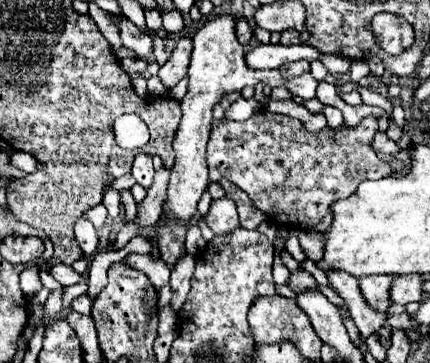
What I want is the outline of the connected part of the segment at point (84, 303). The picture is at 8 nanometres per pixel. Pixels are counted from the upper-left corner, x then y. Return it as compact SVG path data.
M81 295L81 297L73 299L71 309L77 311L77 313L81 313L81 315L89 315L89 313L91 313L91 305L93 305L91 297L89 297L89 295Z

